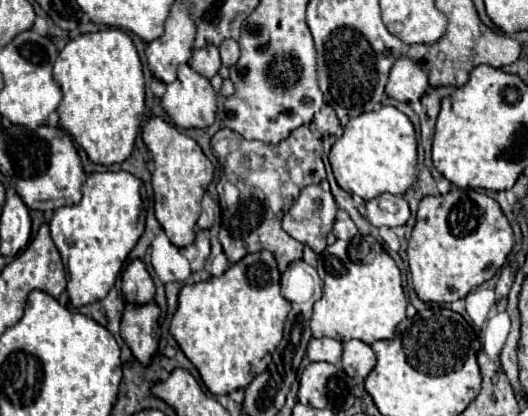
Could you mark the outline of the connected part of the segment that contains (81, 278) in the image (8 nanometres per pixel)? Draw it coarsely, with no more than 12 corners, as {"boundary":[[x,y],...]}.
{"boundary":[[96,172],[54,210],[74,308],[102,300],[140,238],[142,182]]}

